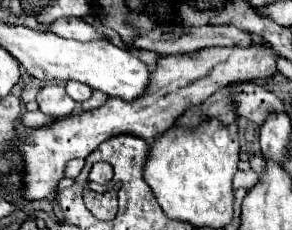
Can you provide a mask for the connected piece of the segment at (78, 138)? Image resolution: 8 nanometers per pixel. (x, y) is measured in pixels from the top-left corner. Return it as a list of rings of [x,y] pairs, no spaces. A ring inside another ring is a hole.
[[[252,44],[250,48],[204,48],[200,52],[188,56],[164,56],[160,58],[154,70],[154,90],[146,96],[146,102],[118,102],[116,98],[108,98],[104,106],[80,112],[70,118],[54,122],[54,126],[34,130],[20,152],[26,162],[26,188],[24,198],[42,200],[50,194],[56,194],[58,182],[64,178],[64,168],[72,158],[86,158],[94,152],[104,140],[120,134],[138,136],[146,142],[156,140],[158,134],[170,128],[170,122],[186,110],[186,102],[202,102],[202,98],[210,96],[218,86],[230,82],[246,82],[254,78],[268,78],[276,72],[276,54],[270,48],[260,44]]]

